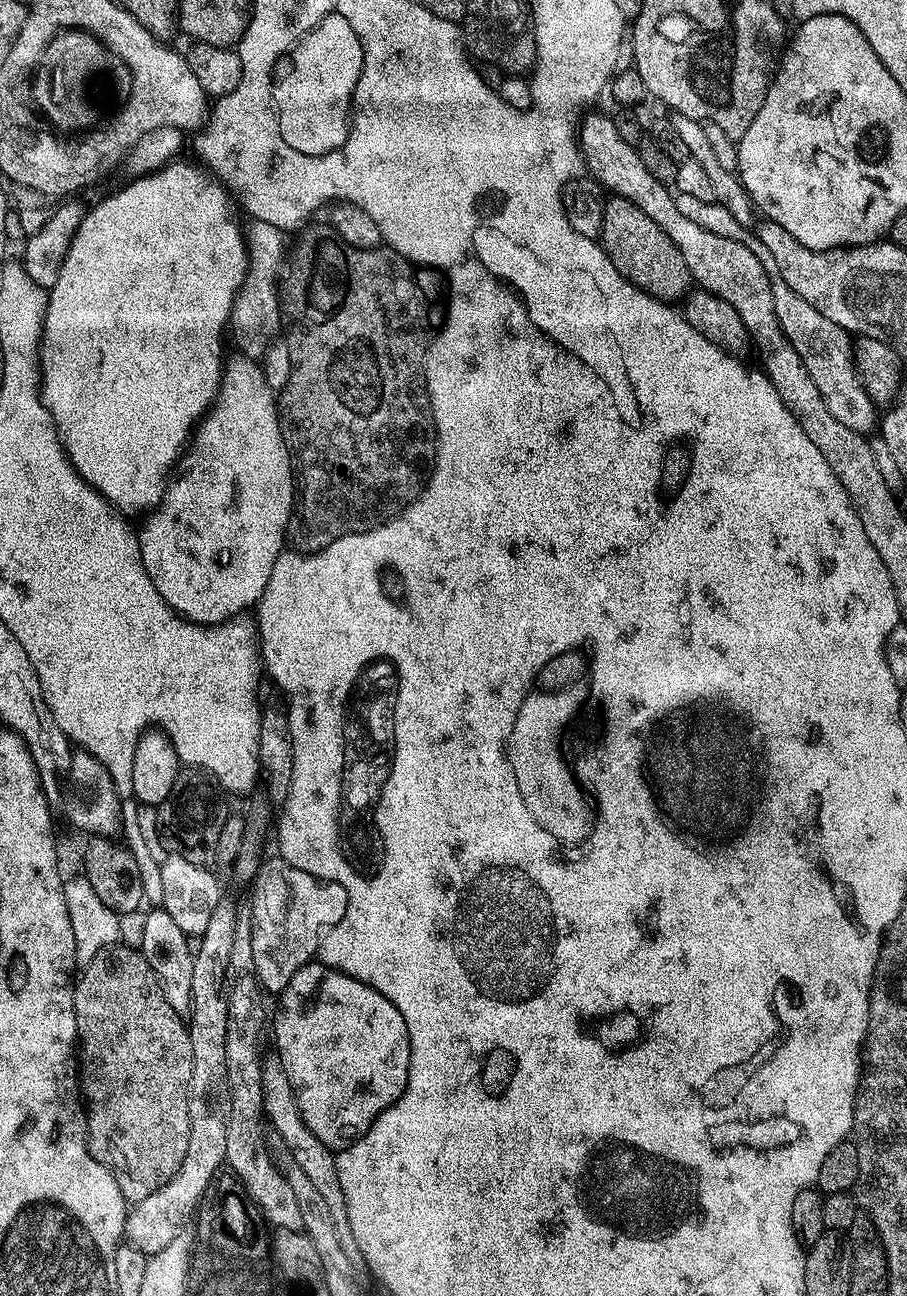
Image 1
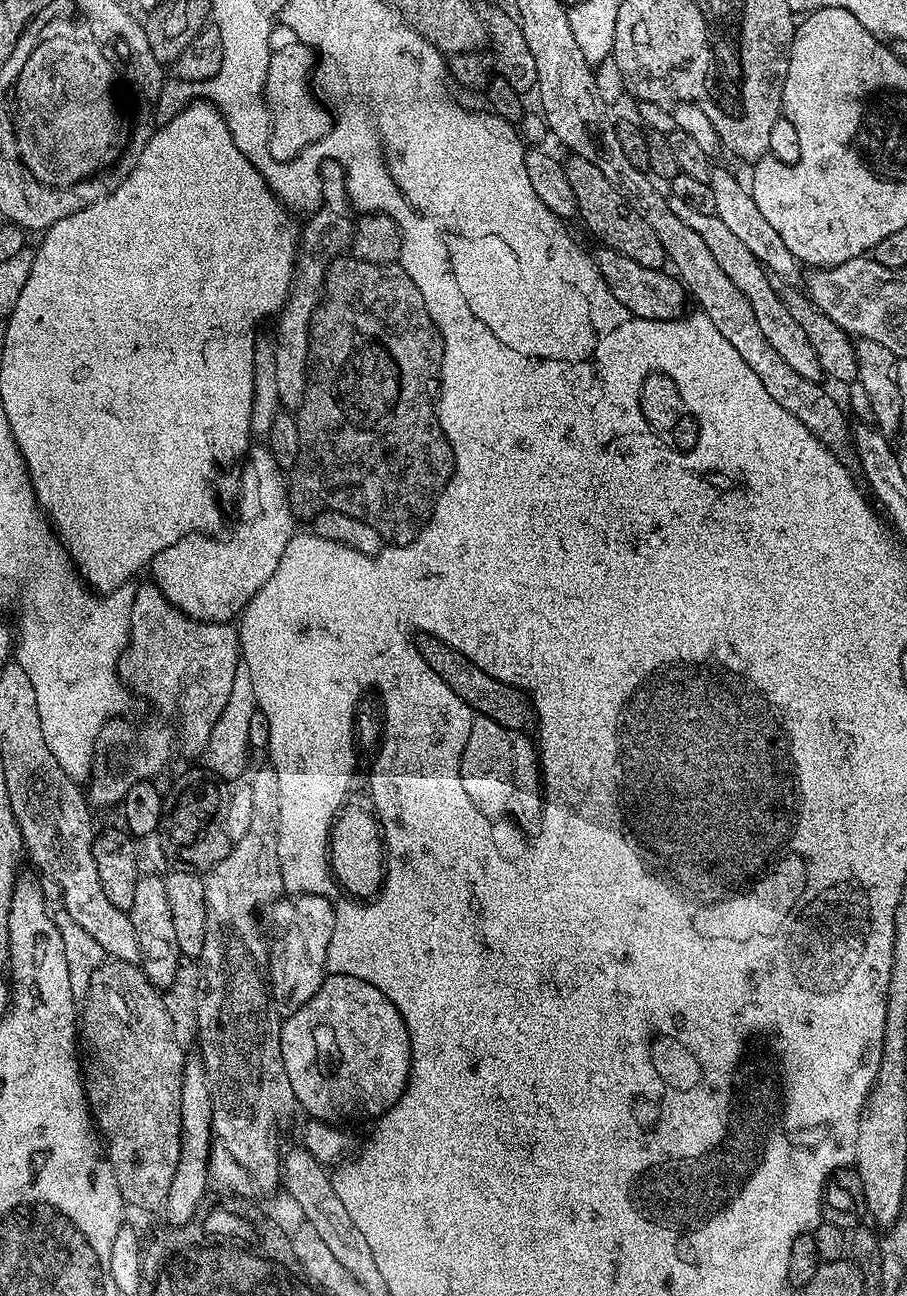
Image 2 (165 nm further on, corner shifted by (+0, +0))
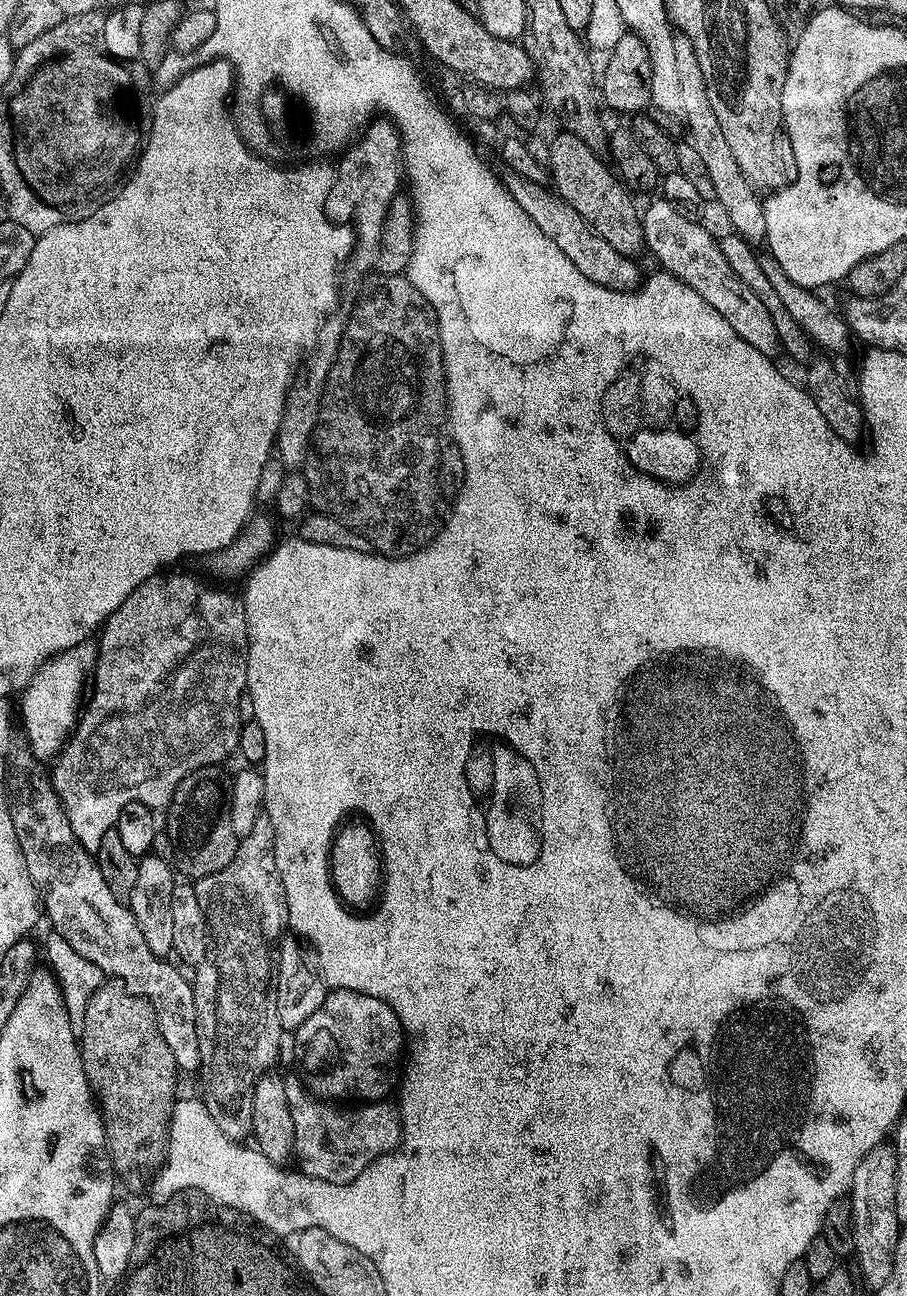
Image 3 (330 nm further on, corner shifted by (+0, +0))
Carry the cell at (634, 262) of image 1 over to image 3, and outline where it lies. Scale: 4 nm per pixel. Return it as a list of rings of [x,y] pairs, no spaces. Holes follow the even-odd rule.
[[[560,132],[548,140],[548,149],[551,187],[563,200],[570,202],[586,223],[618,250],[618,254],[635,257],[636,251],[644,248],[644,226],[641,213],[638,208],[636,212],[636,204],[632,201],[635,200],[633,193],[621,184],[619,176],[605,161],[605,165],[600,161],[599,154],[582,137],[572,132]]]

